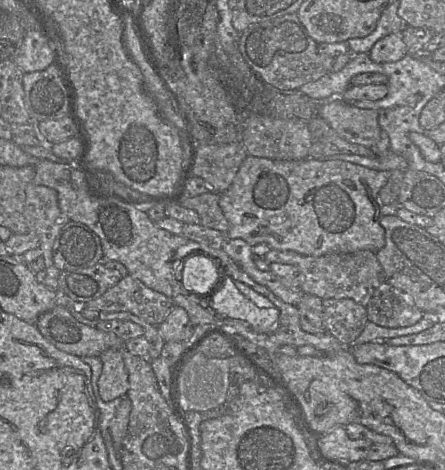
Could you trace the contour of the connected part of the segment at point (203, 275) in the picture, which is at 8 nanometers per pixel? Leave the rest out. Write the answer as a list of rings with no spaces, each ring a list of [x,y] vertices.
[[[191,254],[180,263],[178,280],[185,290],[207,298],[209,290],[219,280],[219,272],[208,256]]]

